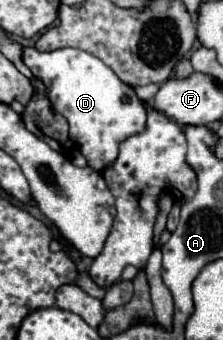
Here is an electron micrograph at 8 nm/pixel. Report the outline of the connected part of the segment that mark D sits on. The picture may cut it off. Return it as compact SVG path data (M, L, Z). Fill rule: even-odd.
M25 47L23 61L35 77L43 79L53 107L69 121L69 135L73 143L79 147L83 157L89 161L89 167L93 167L95 171L101 173L103 169L113 165L119 155L119 145L131 135L145 131L145 103L137 97L131 85L123 83L115 75L115 71L111 71L111 67L107 67L95 55L73 47L51 53L41 53L33 47ZM125 95L131 99L129 103L123 101Z

